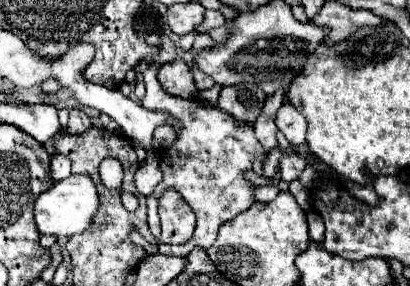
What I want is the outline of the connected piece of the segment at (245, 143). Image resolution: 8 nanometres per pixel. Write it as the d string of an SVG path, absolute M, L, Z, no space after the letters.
M152 62L150 64L150 70L144 72L144 84L146 84L146 96L142 100L142 106L146 106L148 110L162 110L162 112L168 112L170 116L174 116L182 128L178 132L178 138L174 140L174 144L164 150L160 154L160 170L162 170L162 180L158 182L158 186L154 188L154 192L146 198L147 203L147 217L148 224L152 230L156 230L159 225L158 215L158 198L160 194L166 190L166 188L174 188L188 204L190 208L194 210L196 214L196 230L194 230L194 236L186 242L186 244L180 244L180 246L158 246L160 254L166 254L166 256L188 256L192 252L192 248L200 246L200 248L210 248L214 242L216 242L216 236L218 236L218 226L236 218L238 214L246 212L250 206L256 204L254 200L254 192L256 192L256 186L244 176L248 170L252 170L252 164L254 160L260 160L260 162L266 162L268 158L268 152L262 148L262 144L256 140L256 134L254 134L254 126L250 122L240 122L236 124L236 120L226 114L224 110L220 108L214 108L214 106L208 106L204 104L202 100L198 98L180 98L180 96L172 96L168 94L162 84L158 82L156 74L154 74L154 66L160 66L160 62Z

